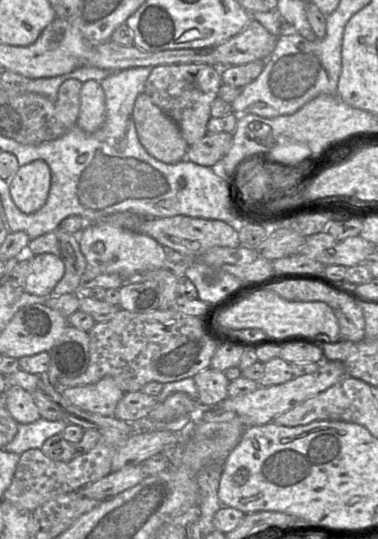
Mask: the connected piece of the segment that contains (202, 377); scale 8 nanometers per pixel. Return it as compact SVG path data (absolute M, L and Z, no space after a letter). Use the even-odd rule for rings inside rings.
M209 367L197 373L193 378L198 390L200 411L215 408L227 399L230 381L224 372Z

